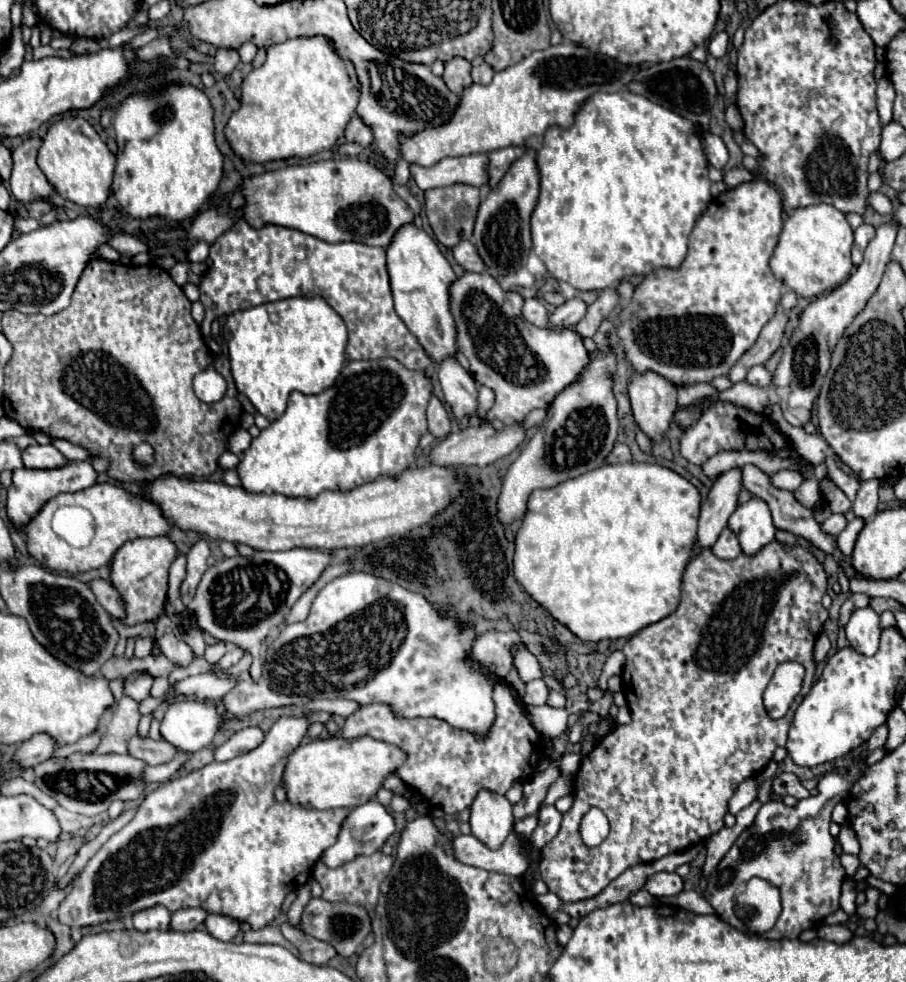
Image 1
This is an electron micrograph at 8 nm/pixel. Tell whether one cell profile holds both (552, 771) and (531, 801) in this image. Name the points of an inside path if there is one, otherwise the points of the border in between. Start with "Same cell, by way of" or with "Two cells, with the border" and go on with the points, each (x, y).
Same cell, by way of (538, 786)

